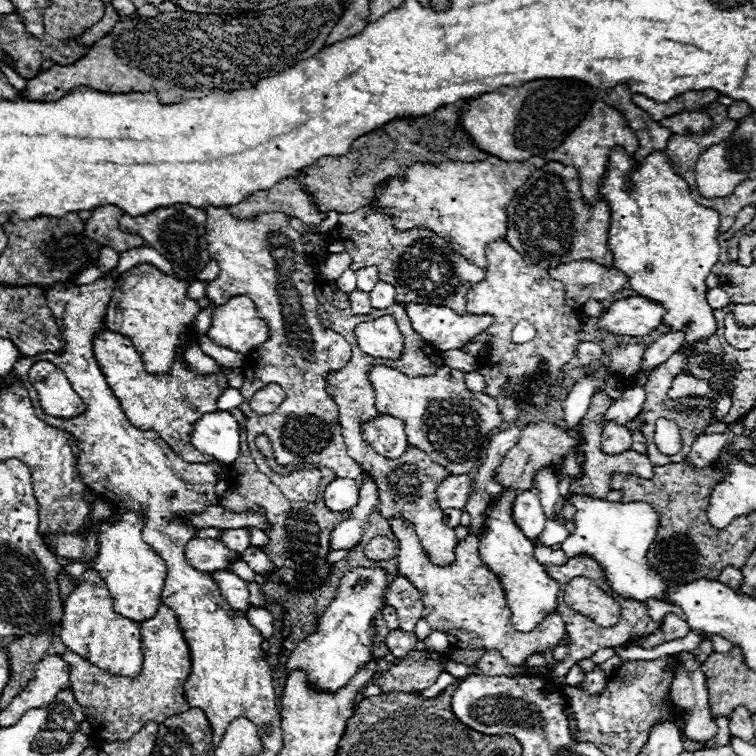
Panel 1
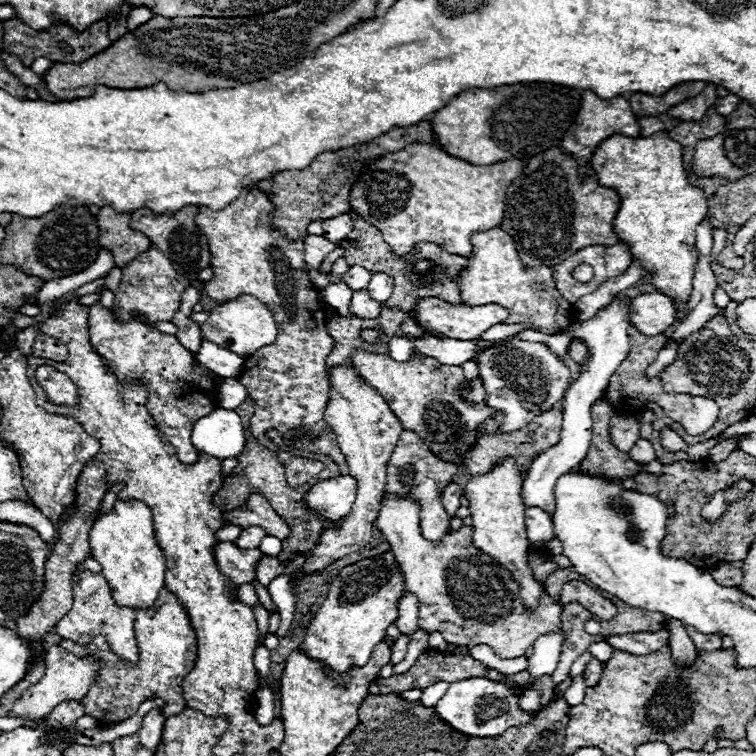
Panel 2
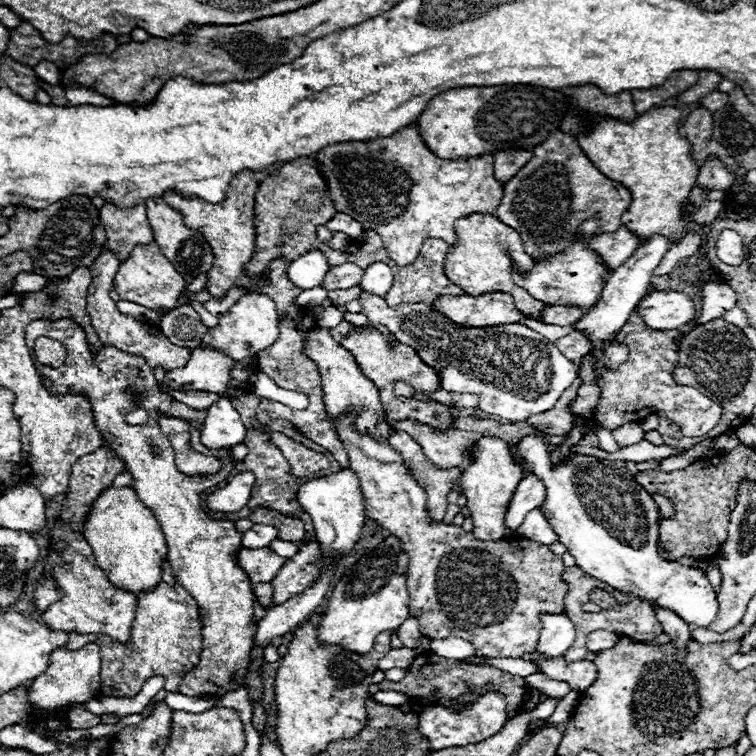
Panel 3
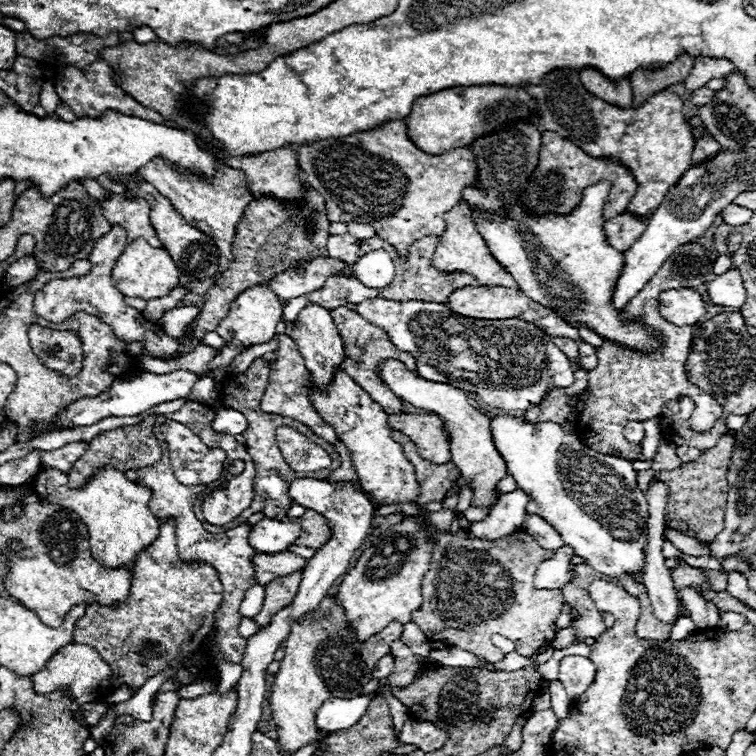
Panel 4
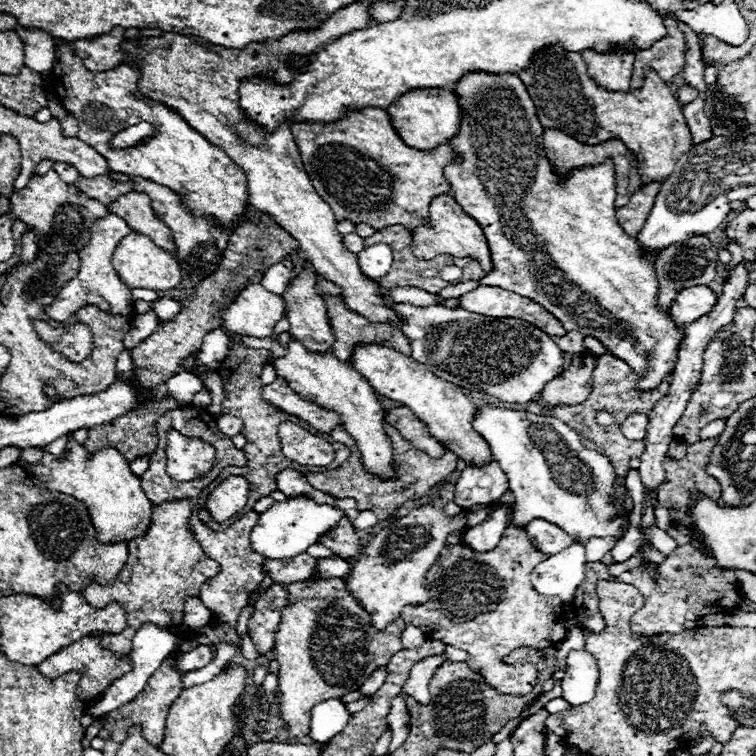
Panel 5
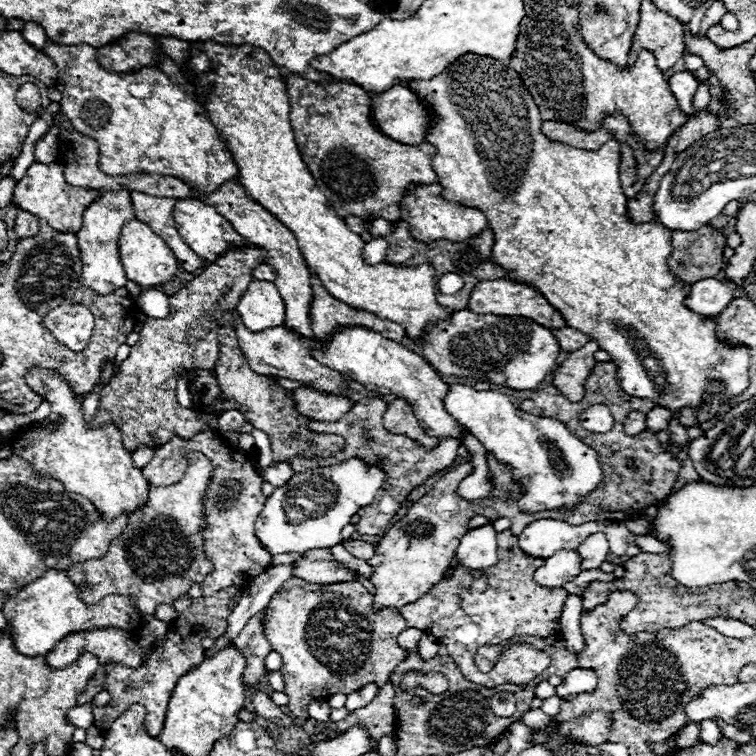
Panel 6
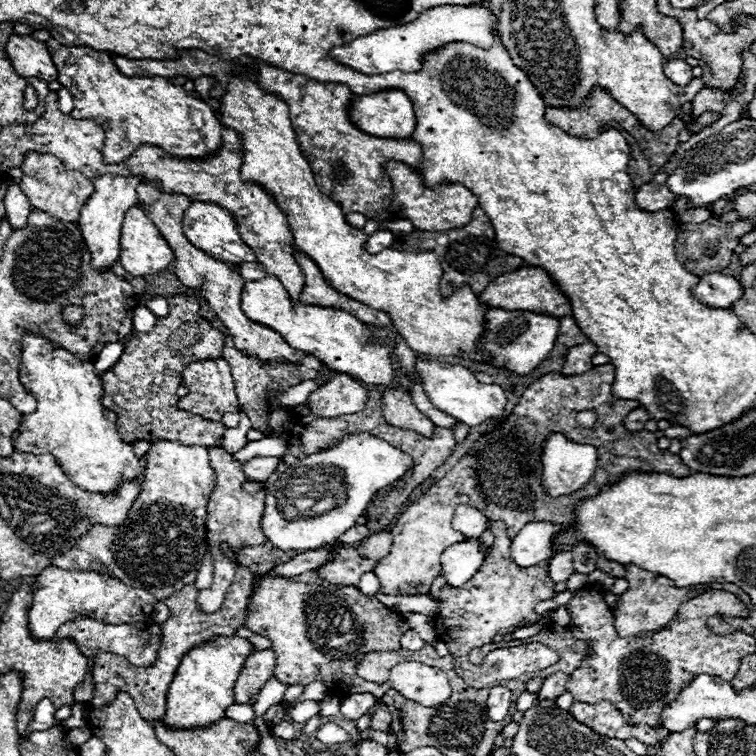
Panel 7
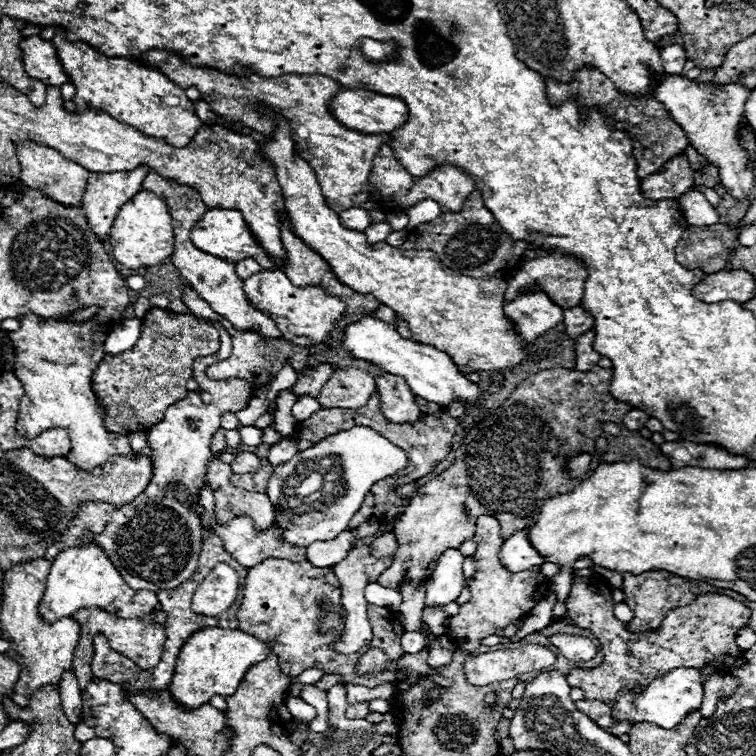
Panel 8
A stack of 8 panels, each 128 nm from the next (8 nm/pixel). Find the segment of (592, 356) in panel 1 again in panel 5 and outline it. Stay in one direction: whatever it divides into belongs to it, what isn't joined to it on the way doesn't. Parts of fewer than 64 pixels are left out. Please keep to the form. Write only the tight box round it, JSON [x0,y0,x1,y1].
[552,332,584,354]

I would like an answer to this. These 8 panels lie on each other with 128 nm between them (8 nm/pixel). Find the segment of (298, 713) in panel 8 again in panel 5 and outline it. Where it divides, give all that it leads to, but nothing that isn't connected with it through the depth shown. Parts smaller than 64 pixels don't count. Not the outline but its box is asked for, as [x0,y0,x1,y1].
[310,698,350,744]

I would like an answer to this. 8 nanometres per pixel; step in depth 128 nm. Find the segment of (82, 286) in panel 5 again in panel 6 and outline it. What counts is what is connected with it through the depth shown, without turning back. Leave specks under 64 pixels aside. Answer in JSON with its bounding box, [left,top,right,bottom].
[76,190,134,294]

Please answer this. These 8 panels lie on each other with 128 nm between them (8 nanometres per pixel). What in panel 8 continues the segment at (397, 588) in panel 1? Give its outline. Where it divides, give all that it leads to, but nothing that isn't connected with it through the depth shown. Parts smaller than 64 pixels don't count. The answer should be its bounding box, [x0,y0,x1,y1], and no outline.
[400,632,426,654]

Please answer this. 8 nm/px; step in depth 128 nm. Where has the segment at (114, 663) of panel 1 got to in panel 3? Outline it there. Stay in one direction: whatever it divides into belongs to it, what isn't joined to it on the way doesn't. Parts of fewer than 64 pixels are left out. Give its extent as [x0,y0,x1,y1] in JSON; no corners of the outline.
[42,522,136,644]

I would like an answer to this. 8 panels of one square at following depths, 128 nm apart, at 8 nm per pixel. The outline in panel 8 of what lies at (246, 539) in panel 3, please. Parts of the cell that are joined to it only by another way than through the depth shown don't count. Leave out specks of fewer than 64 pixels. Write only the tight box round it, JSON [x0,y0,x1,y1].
[266,426,408,548]

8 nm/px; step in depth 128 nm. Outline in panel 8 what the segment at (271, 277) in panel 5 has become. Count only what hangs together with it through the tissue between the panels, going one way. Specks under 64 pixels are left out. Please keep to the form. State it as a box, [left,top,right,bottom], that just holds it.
[236,258,262,278]

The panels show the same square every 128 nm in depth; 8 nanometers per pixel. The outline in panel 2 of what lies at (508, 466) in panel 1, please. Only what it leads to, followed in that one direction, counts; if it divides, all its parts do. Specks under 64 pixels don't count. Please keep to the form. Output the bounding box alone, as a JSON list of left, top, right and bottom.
[456,410,562,476]

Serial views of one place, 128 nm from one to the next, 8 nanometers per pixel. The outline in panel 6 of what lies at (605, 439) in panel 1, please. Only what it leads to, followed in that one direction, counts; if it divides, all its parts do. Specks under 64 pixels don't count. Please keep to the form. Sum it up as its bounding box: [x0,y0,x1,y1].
[624,412,646,434]

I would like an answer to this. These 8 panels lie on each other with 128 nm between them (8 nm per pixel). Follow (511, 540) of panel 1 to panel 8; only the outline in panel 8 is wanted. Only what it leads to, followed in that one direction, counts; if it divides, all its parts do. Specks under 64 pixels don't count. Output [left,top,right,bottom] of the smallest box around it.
[244,270,346,348]

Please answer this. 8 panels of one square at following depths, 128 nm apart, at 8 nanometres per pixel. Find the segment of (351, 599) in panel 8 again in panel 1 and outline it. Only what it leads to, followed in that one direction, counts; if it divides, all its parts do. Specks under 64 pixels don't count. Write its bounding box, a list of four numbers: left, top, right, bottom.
[186,538,236,572]

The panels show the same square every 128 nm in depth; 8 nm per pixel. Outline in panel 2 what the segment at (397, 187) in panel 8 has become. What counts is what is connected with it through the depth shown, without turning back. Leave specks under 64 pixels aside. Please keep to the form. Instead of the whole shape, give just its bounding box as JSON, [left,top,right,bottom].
[460,228,574,334]

